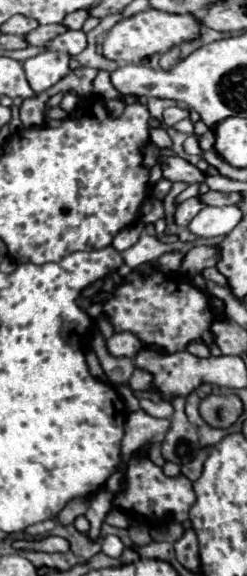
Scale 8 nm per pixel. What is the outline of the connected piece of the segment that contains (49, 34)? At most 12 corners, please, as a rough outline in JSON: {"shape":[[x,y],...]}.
{"shape":[[40,25],[26,41],[44,47],[66,33],[66,25]]}

